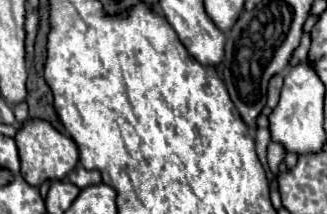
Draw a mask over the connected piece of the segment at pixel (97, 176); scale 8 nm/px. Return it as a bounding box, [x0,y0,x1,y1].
[69,164,101,188]

